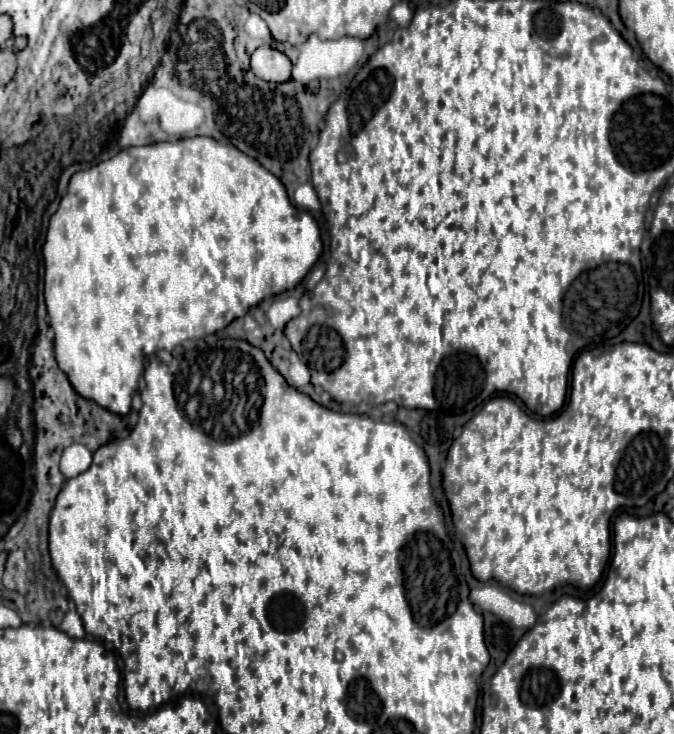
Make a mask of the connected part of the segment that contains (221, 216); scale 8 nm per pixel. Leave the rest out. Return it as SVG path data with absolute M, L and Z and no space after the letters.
M210 136L182 138L176 142L156 142L150 146L130 146L120 150L110 160L104 160L88 170L80 170L70 178L68 192L60 200L56 214L50 218L46 242L42 246L44 256L44 298L54 330L54 354L58 366L66 372L70 384L80 392L80 396L98 402L110 412L126 414L130 410L132 392L138 388L138 378L144 368L144 354L154 354L158 348L172 352L184 340L196 340L204 334L214 334L230 324L234 318L244 316L250 306L256 306L270 294L284 292L294 288L306 272L314 266L322 252L320 232L316 220L308 214L294 208L288 200L284 184L260 166L254 158L246 156L232 144L220 144Z

